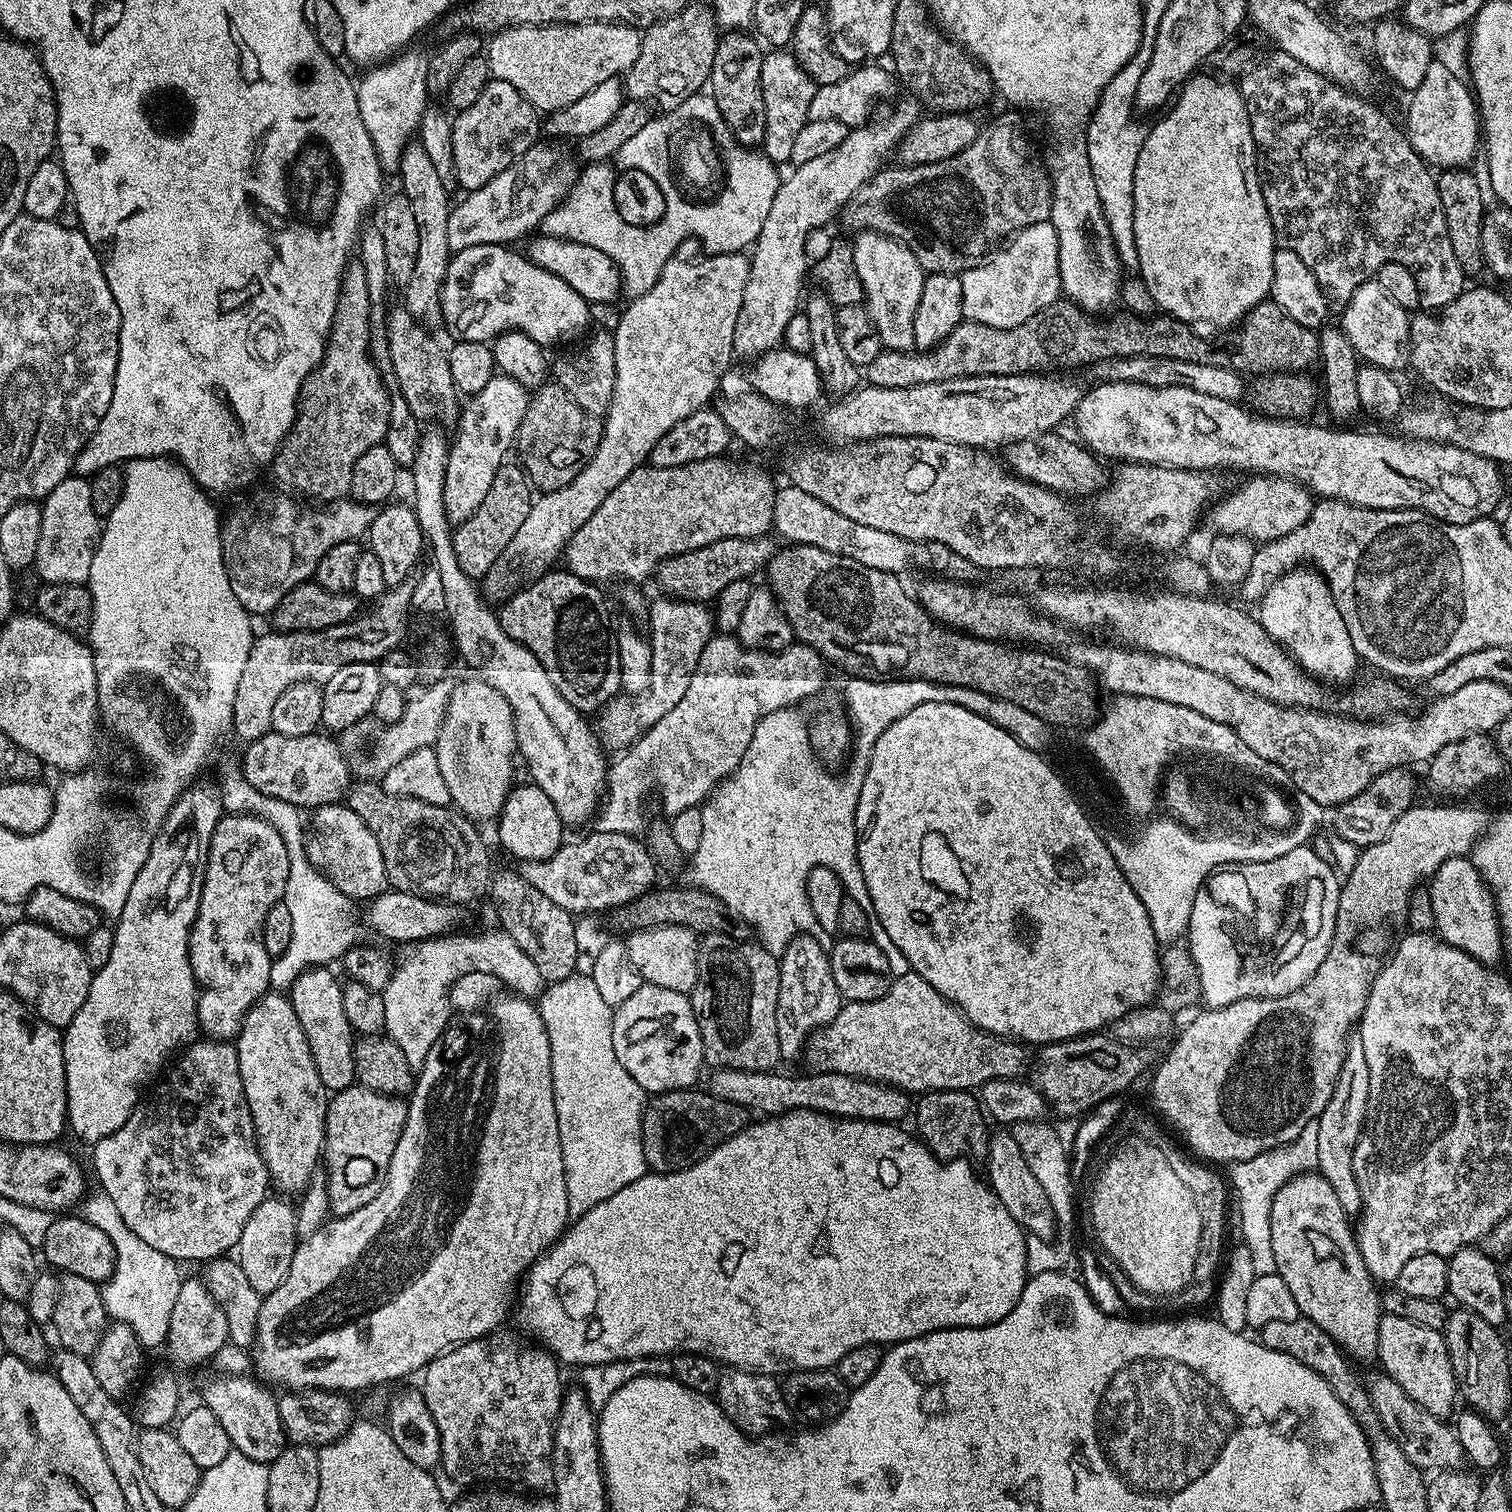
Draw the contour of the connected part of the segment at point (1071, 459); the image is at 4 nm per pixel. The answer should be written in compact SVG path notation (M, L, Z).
M1048 432L1045 436L1035 436L1017 444L1007 445L1008 460L1006 464L1016 475L1052 492L1059 492L1065 497L1088 496L1095 497L1096 493L1106 483L1105 465L1093 453L1089 452L1083 444L1075 439L1067 440L1056 432Z

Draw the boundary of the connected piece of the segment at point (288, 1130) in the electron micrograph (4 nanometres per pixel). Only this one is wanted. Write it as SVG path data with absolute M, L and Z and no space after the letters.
M276 990L265 994L246 1014L240 1035L235 1037L234 1043L238 1054L238 1070L244 1080L244 1093L256 1127L256 1141L260 1146L260 1156L268 1167L269 1177L274 1181L275 1187L277 1184L281 1188L281 1193L303 1193L314 1179L312 1171L315 1170L316 1163L319 1160L321 1163L322 1160L324 1116L328 1113L330 1096L320 1082L304 1027L298 1014L294 1014L291 999Z

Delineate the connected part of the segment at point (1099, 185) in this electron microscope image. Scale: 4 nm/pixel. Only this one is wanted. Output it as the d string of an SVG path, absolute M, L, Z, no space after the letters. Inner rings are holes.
M1133 58L1110 78L1106 90L1102 90L1102 98L1098 106L1088 119L1088 157L1090 158L1090 170L1094 174L1094 186L1098 190L1098 202L1102 202L1102 214L1106 218L1106 226L1110 226L1110 234L1114 238L1116 253L1120 256L1121 265L1128 270L1138 269L1138 250L1134 242L1134 166L1138 162L1138 150L1142 150L1145 129L1132 124L1132 112L1136 102L1138 90L1138 78L1142 78L1142 70L1146 70L1147 59Z

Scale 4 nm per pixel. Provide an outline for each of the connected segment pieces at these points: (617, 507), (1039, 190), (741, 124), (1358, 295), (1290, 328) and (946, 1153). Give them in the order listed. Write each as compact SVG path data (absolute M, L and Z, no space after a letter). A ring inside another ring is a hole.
M715 456L702 462L692 462L686 466L672 466L670 468L654 468L645 466L635 468L620 485L610 494L606 494L606 502L586 518L586 523L575 532L570 538L567 548L562 553L562 560L565 560L567 571L583 580L601 582L600 580L628 580L624 582L636 582L632 580L644 580L655 573L656 567L659 566L667 556L677 556L686 554L690 550L698 550L702 546L710 546L710 542L718 542L722 538L750 538L751 536L765 535L772 528L772 515L774 514L774 502L776 501L777 485L772 485L772 480L764 472L759 472L756 468L732 468L728 458Z
M1020 110L1007 111L993 124L985 123L974 142L970 142L962 154L946 158L946 162L881 168L874 178L867 180L856 191L850 202L844 204L838 217L839 223L853 228L856 234L877 232L899 244L905 244L910 254L918 258L925 273L954 276L979 264L997 245L1015 236L1026 226L1048 220L1052 214L1052 178L1049 169L1042 163L1041 157L1039 160L1032 153L1032 136L1024 121L1025 113Z
M728 30L717 39L714 66L710 77L710 95L716 99L718 110L726 122L726 126L732 132L733 141L737 145L760 146L763 145L766 134L766 102L762 102L762 86L760 85L765 53L760 52L761 45L758 43L757 37L755 35L747 36L748 34L744 30Z
M1375 278L1367 280L1350 298L1348 305L1339 313L1339 327L1343 328L1350 346L1354 346L1357 357L1364 364L1372 364L1375 368L1397 370L1410 356L1410 312L1398 306L1394 298L1380 286Z
M1271 299L1263 300L1261 304L1254 306L1238 330L1229 336L1232 336L1228 340L1228 352L1232 355L1231 367L1244 374L1252 372L1253 377L1273 372L1304 374L1309 371L1308 367L1312 363L1315 365L1320 359L1319 335L1313 329L1289 319Z
M932 1091L923 1093L914 1104L916 1128L921 1140L940 1160L985 1157L988 1153L989 1128L979 1099L971 1091ZM986 1121L986 1122L985 1122ZM920 1131L920 1132L919 1132Z

